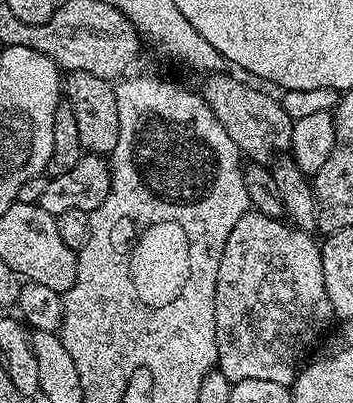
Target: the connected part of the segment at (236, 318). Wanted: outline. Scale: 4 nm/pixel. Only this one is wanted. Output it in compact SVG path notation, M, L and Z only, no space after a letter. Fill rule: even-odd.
M256 211L245 213L243 219L239 219L239 223L235 223L235 227L231 227L231 235L227 235L227 247L223 247L223 259L219 259L219 279L215 283L216 368L223 375L227 375L227 379L231 383L243 379L271 379L271 383L292 386L303 362L310 356L311 350L309 348L313 344L316 346L326 336L325 328L329 324L334 324L335 318L331 307L331 299L327 299L327 287L323 283L321 246L318 238L315 239L315 237L312 232L305 232L292 224L286 223L284 220L274 219Z

